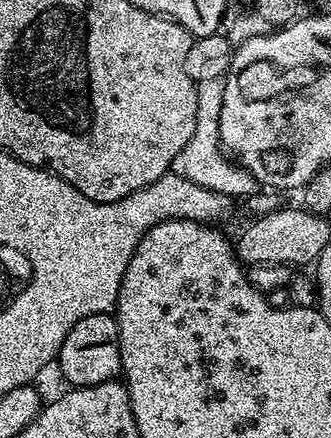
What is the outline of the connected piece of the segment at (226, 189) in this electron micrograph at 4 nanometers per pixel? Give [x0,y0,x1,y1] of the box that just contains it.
[171,78,261,198]

